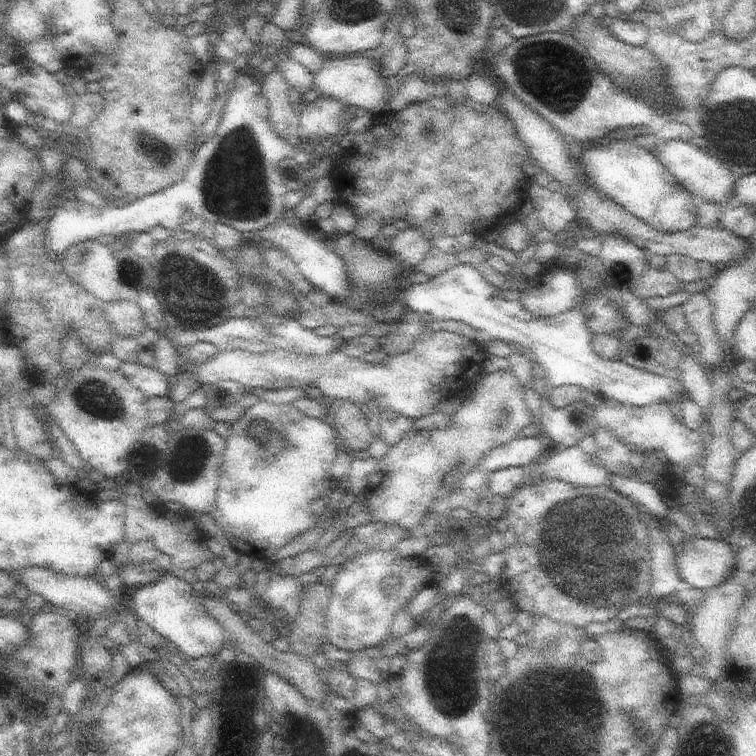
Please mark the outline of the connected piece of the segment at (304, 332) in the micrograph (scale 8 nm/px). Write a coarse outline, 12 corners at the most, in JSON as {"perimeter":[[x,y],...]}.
{"perimeter":[[231,318],[200,330],[170,328],[177,350],[210,342],[218,350],[325,356],[342,336],[322,337],[297,319],[264,324]]}

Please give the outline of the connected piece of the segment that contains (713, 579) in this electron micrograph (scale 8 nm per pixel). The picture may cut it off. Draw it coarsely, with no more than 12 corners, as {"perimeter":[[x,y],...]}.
{"perimeter":[[697,534],[677,547],[679,578],[711,591],[739,562],[723,539]]}

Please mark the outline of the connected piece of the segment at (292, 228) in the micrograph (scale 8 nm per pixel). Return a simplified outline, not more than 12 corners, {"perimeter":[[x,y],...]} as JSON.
{"perimeter":[[287,213],[260,240],[294,261],[313,287],[345,305],[344,260]]}

